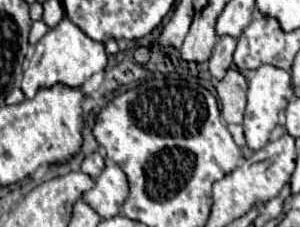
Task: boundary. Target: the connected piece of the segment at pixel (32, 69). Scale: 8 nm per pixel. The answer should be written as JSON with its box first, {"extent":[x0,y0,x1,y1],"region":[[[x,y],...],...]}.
{"extent":[21,18,107,98],"region":[[[63,18],[55,28],[51,28],[35,46],[35,54],[29,62],[29,68],[23,74],[21,90],[25,98],[33,98],[39,88],[53,86],[57,82],[67,86],[81,86],[91,74],[101,72],[107,66],[105,46],[101,42],[91,40],[79,26]]]}

